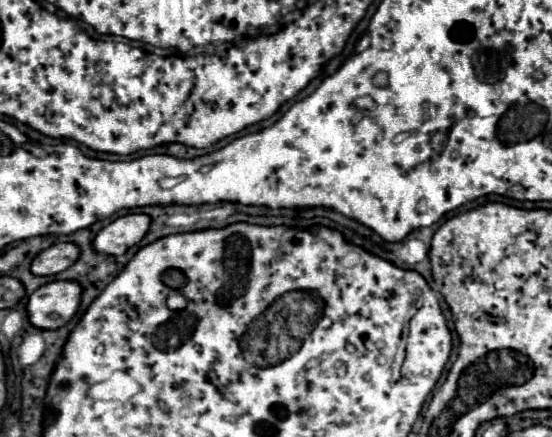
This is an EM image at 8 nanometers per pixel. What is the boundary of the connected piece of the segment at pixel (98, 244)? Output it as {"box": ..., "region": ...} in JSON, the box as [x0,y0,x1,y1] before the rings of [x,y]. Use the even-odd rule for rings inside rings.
{"box":[92,215,150,255],"region":[[[124,215],[108,223],[92,241],[92,247],[98,253],[106,255],[124,255],[130,247],[134,247],[144,233],[148,231],[150,217],[146,215]]]}

